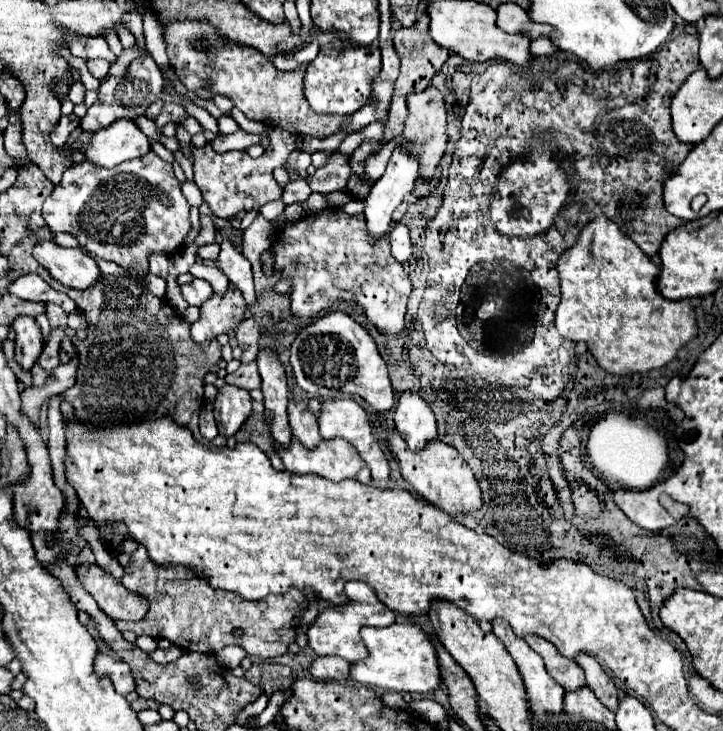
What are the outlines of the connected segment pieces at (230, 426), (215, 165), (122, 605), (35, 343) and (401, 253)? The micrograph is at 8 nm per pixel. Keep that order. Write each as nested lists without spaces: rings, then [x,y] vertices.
[[[222,386],[214,400],[214,420],[220,436],[234,436],[252,414],[252,398],[248,390],[236,386]]]
[[[210,144],[204,148],[192,148],[194,152],[194,182],[202,190],[204,200],[218,218],[228,218],[240,210],[260,208],[270,200],[278,200],[284,188],[274,180],[272,170],[276,166],[286,166],[286,162],[272,162],[270,154],[260,158],[250,158],[246,152],[232,150],[226,154],[216,154]]]
[[[80,564],[76,568],[76,576],[84,590],[96,600],[100,610],[114,622],[118,620],[140,622],[140,618],[144,618],[144,614],[148,612],[148,602],[144,598],[128,592],[100,566]]]
[[[28,316],[14,318],[12,328],[16,330],[16,348],[14,348],[16,356],[14,356],[14,360],[18,362],[18,366],[22,370],[30,372],[42,352],[42,346],[44,346],[40,328],[38,328],[36,320],[28,318]]]
[[[400,224],[400,228],[392,226],[388,236],[390,236],[392,256],[398,262],[406,262],[412,256],[412,242],[410,242],[410,236],[408,236],[408,228],[404,224]]]

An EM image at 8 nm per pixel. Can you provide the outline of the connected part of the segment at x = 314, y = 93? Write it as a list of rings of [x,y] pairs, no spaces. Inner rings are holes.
[[[330,38],[326,44],[320,46],[318,56],[306,68],[304,96],[306,96],[308,104],[314,108],[314,112],[318,112],[318,114],[350,116],[356,110],[360,110],[372,98],[372,78],[380,72],[380,68],[382,68],[380,48],[376,48],[376,46],[356,46],[356,48],[352,48],[352,44],[344,44],[344,40],[340,40],[340,38]]]

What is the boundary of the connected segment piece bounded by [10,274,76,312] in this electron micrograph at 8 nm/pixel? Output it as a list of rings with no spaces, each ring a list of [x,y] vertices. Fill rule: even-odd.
[[[24,274],[20,278],[16,278],[10,286],[10,294],[22,298],[22,300],[32,300],[32,302],[56,302],[64,308],[70,308],[66,312],[72,312],[76,310],[76,304],[72,304],[70,300],[70,306],[66,304],[68,296],[56,292],[46,280],[42,280],[38,274]]]

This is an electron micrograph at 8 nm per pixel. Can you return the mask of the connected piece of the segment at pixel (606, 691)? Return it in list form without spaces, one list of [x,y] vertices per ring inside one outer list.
[[[578,654],[576,662],[586,672],[586,686],[600,698],[602,704],[606,704],[612,712],[616,712],[616,708],[618,708],[618,690],[616,690],[614,682],[606,676],[602,666],[596,662],[596,658],[592,658],[588,654]]]

